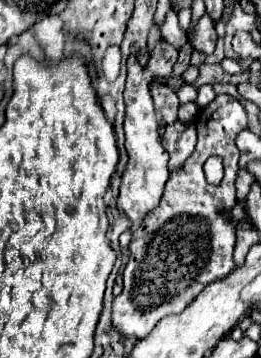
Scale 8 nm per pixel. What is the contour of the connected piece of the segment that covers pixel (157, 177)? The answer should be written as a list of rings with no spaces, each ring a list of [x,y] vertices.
[[[134,55],[128,57],[128,79],[124,89],[124,103],[126,103],[126,119],[124,119],[124,133],[126,133],[126,151],[128,151],[128,165],[122,173],[122,185],[118,195],[118,211],[128,217],[132,223],[140,223],[144,215],[148,215],[158,203],[164,193],[164,185],[168,181],[168,153],[160,143],[160,123],[156,119],[152,95],[148,89],[148,77],[144,75],[142,65]]]

